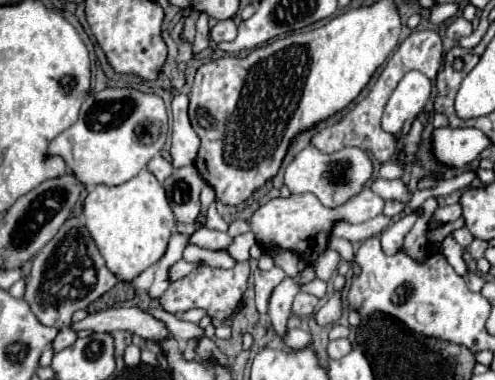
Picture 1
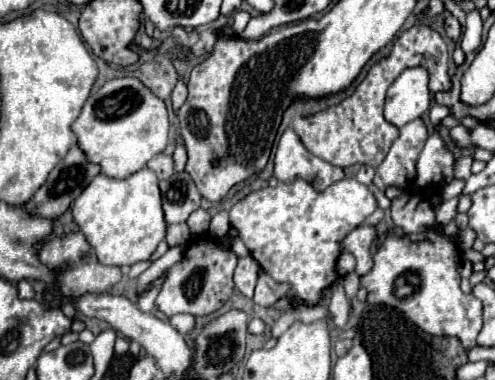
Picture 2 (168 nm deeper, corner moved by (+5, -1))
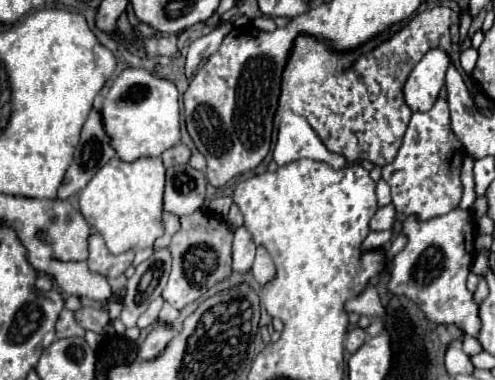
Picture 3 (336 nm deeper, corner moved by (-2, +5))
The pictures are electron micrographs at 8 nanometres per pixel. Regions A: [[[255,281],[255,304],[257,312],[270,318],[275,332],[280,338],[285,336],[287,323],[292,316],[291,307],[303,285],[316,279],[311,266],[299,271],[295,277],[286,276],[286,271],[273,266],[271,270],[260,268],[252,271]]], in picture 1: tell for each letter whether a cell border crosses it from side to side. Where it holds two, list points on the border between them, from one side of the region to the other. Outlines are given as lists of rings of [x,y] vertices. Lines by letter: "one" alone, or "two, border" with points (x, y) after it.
A: two, border (285, 275), (268, 296), (267, 314)

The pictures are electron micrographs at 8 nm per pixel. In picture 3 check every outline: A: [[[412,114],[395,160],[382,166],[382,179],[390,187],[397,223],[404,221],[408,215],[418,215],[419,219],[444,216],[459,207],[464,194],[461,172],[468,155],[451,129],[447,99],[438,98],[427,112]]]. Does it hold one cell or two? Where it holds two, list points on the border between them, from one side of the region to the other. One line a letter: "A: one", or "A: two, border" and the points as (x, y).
A: one

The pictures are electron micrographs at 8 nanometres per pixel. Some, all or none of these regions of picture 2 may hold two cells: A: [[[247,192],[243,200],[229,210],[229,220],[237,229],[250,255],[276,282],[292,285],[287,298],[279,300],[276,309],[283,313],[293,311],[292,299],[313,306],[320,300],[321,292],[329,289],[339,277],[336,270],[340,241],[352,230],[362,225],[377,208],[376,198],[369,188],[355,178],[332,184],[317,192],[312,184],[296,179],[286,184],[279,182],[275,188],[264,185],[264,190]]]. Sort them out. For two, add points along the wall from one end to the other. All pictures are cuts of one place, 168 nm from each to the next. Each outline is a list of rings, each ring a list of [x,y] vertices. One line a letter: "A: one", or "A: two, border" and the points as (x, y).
A: one

